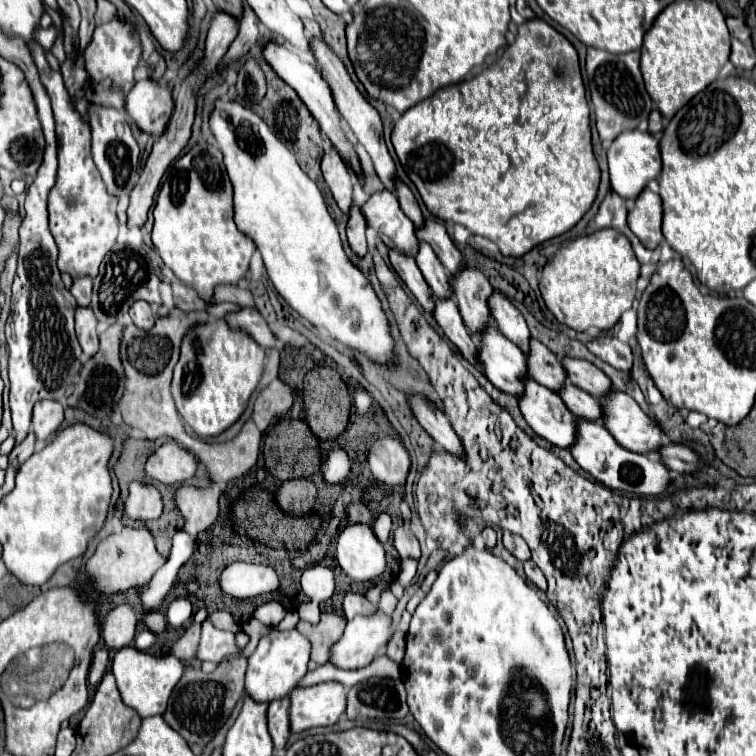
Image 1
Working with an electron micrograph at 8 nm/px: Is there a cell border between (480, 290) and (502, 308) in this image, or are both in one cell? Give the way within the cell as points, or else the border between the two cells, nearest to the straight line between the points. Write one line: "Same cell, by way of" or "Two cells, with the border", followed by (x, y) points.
Two cells, with the border (494, 325), (489, 298), (493, 295), (493, 292), (495, 290)

